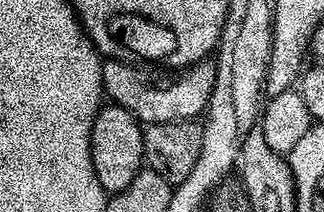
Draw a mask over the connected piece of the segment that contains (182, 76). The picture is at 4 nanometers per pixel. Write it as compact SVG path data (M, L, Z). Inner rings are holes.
M108 57L103 60L104 93L115 106L127 107L141 124L196 119L205 112L208 100L212 97L212 87L216 83L216 68L211 62L201 61L187 69L159 75L156 72L159 70L135 62L123 63L120 59L123 58Z

